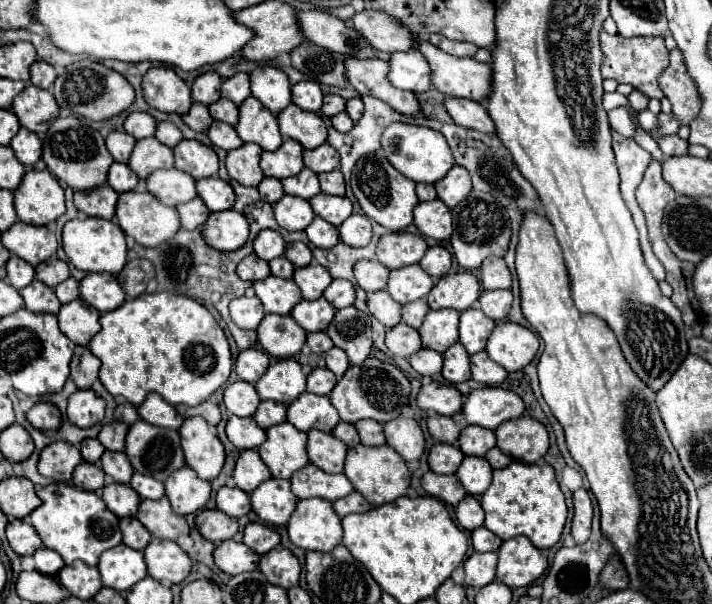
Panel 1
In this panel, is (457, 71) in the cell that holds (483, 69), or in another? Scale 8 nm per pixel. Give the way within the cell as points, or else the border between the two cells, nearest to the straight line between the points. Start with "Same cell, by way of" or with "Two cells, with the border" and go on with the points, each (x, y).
Same cell, by way of (468, 68)

